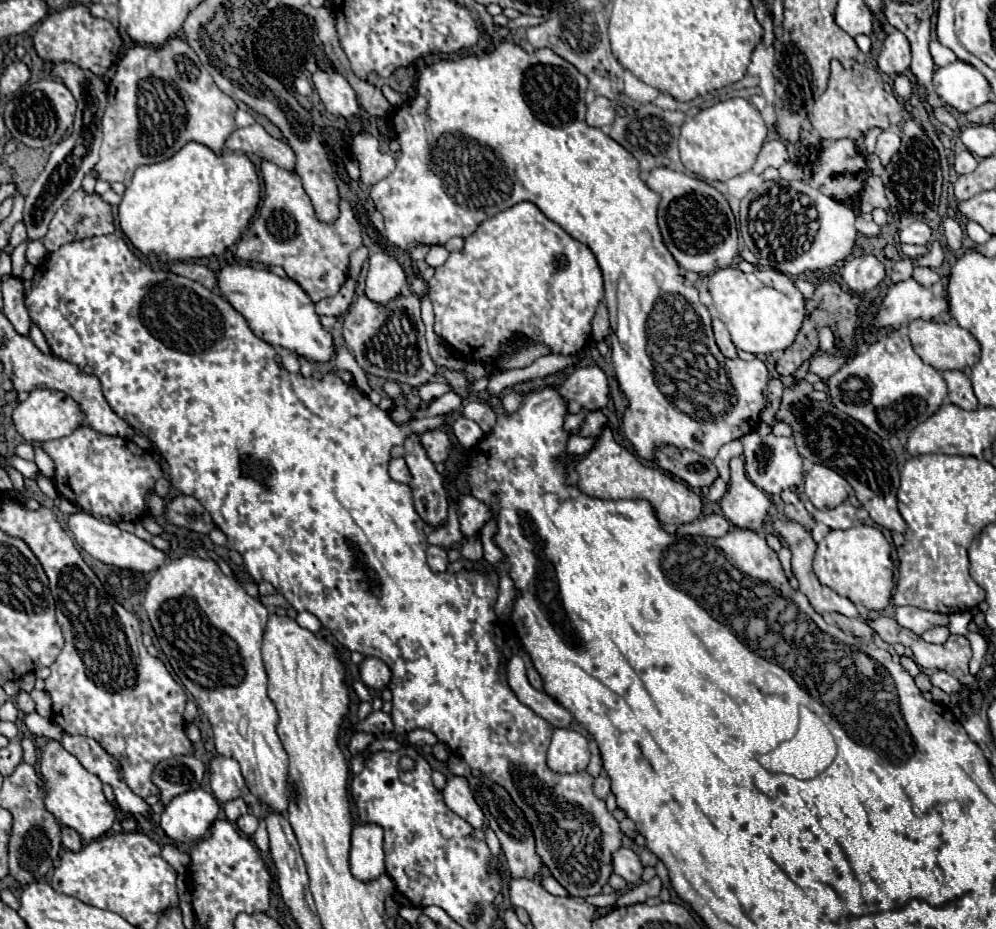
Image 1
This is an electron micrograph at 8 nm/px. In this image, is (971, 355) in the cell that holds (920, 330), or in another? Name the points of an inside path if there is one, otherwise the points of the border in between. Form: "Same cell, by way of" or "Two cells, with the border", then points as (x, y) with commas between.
Same cell, by way of (945, 334)

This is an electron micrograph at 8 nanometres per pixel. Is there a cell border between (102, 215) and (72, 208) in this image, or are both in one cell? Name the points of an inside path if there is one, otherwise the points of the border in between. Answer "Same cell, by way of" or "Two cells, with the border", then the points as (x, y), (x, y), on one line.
Same cell, by way of (102, 214)

